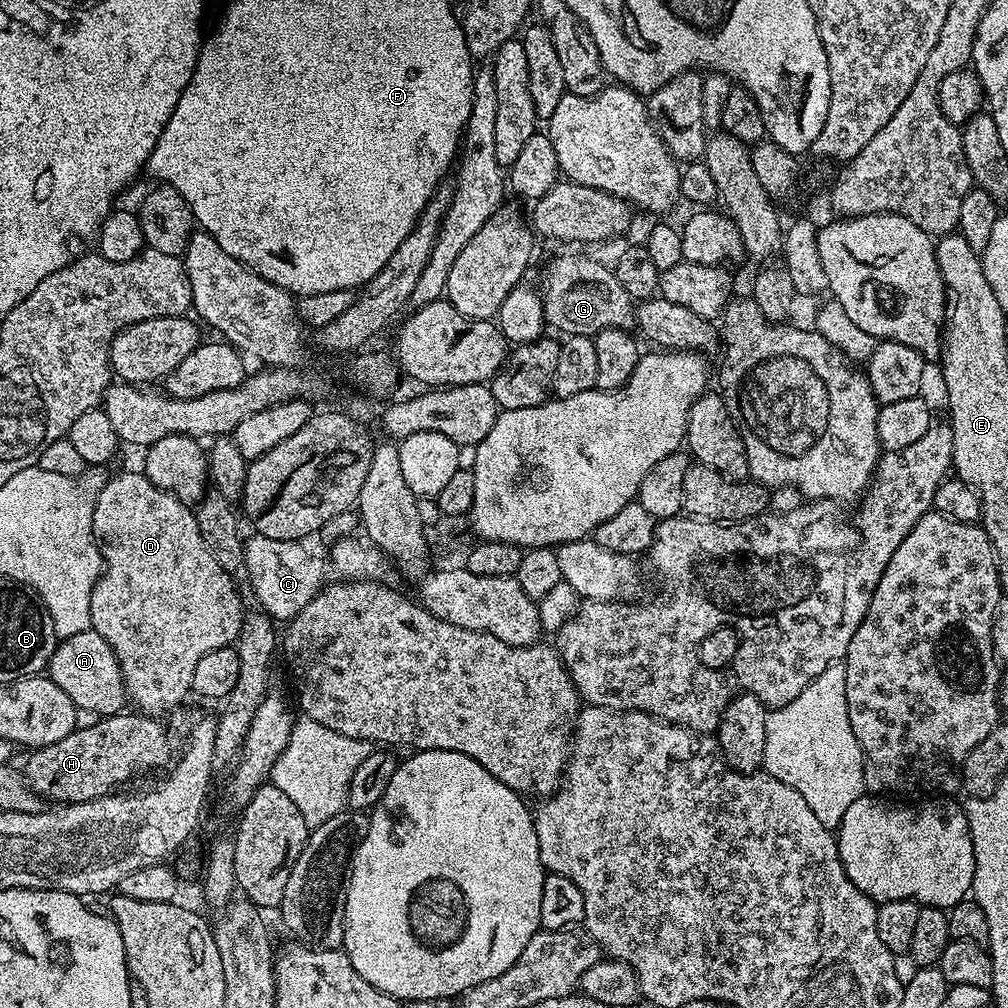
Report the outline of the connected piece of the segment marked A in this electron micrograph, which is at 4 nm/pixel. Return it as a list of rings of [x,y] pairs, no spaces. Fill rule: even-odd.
[[[89,630],[60,640],[48,663],[46,675],[58,690],[63,690],[70,697],[70,702],[74,702],[81,713],[93,712],[93,717],[103,718],[118,716],[125,711],[128,691],[124,689],[122,670],[114,650],[110,650],[102,634]]]

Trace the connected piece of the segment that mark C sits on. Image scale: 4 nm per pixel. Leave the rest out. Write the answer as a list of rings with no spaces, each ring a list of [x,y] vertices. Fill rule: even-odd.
[[[249,535],[244,540],[248,581],[252,584],[261,609],[276,622],[293,620],[324,587],[324,564],[311,556],[299,540],[279,540],[265,536]]]

